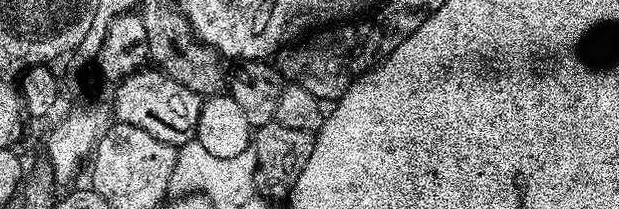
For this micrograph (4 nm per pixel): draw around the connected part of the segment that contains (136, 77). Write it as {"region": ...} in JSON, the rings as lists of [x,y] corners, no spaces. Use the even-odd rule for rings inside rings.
{"region":[[[146,66],[139,72],[132,72],[114,88],[117,89],[113,92],[111,112],[116,123],[139,126],[139,130],[147,130],[147,134],[159,138],[159,142],[174,146],[195,139],[203,98],[194,91],[187,90],[182,83],[175,82],[175,79],[153,66]]]}

